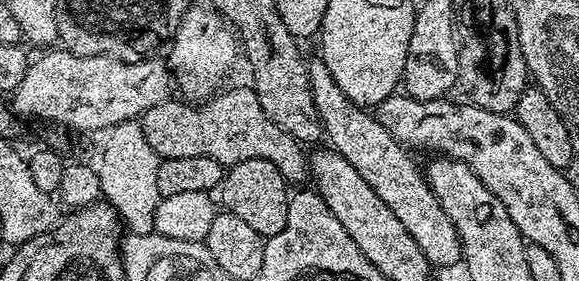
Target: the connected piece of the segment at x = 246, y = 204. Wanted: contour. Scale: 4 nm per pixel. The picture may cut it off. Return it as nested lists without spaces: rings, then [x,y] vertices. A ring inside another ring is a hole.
[[[251,159],[227,168],[224,181],[219,184],[218,191],[220,191],[218,199],[223,210],[242,217],[246,225],[254,228],[254,233],[267,237],[274,233],[282,233],[282,229],[286,229],[290,184],[270,161]]]

